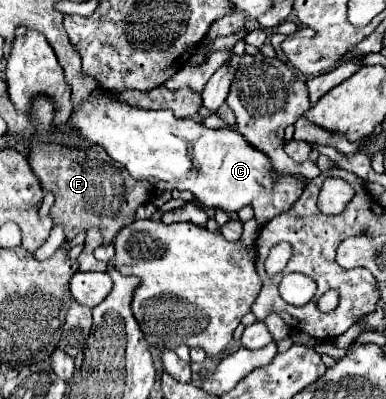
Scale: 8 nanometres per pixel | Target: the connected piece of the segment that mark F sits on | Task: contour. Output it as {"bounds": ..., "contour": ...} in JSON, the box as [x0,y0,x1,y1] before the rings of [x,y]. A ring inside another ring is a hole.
{"bounds":[28,142,154,244],"contour":[[[34,142],[28,162],[34,174],[40,178],[42,188],[56,196],[50,216],[54,224],[64,226],[68,240],[72,240],[78,232],[86,232],[96,226],[104,236],[104,244],[110,244],[116,232],[134,222],[136,208],[146,204],[154,194],[154,188],[148,182],[134,180],[124,166],[108,158],[108,154],[98,146],[88,148],[88,152],[80,152],[50,142]],[[56,204],[60,204],[58,212],[54,212]]]}

